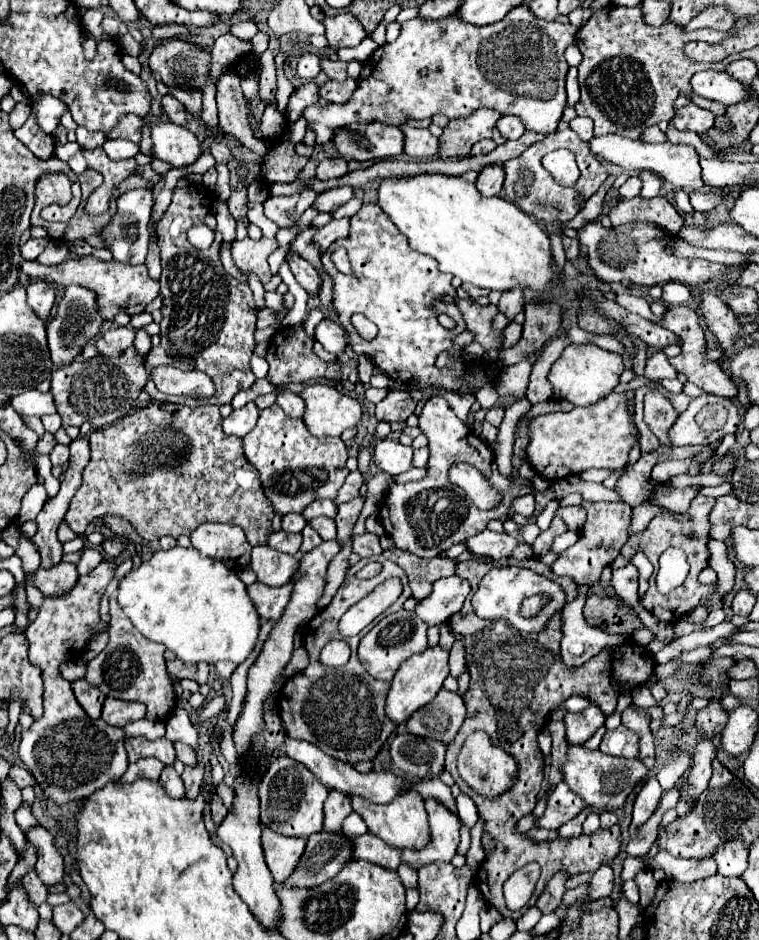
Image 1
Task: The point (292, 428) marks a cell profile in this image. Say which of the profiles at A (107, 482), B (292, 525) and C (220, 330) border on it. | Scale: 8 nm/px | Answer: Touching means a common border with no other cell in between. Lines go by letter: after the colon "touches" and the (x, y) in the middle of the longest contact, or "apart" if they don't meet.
A: touches (259, 477)
B: touches (292, 512)
C: apart

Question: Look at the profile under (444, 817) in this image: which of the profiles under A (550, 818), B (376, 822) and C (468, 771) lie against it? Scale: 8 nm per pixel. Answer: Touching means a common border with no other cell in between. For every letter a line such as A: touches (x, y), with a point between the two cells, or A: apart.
A: apart
B: touches (429, 832)
C: apart

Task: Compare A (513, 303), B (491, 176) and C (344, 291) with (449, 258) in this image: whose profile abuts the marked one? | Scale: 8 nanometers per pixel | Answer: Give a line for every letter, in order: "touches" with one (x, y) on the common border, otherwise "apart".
A: touches (512, 288)
B: touches (484, 195)
C: touches (409, 243)

